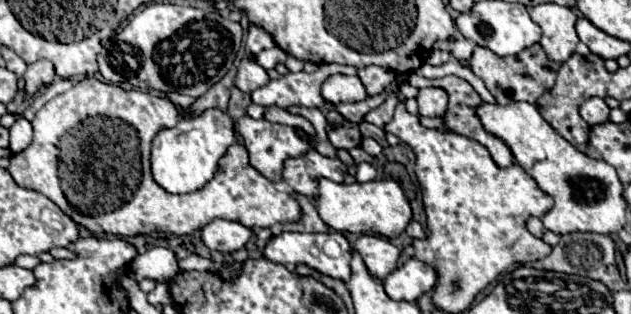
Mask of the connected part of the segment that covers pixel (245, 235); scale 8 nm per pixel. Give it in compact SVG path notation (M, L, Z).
M213 220L211 224L201 228L201 238L209 250L219 250L229 254L243 250L245 244L251 240L251 236L253 236L251 228L231 220Z

